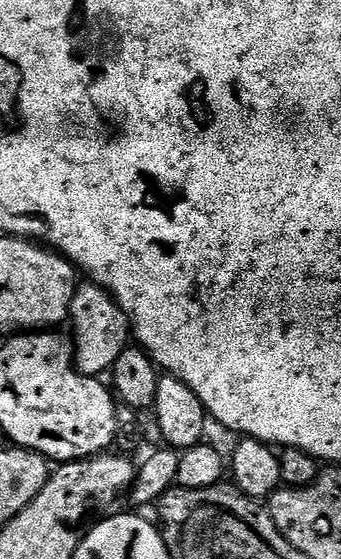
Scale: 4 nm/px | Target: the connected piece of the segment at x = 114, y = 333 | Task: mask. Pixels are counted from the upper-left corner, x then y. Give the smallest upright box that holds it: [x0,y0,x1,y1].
[69,282,133,378]

